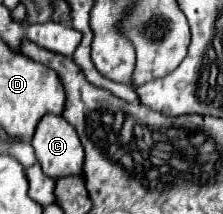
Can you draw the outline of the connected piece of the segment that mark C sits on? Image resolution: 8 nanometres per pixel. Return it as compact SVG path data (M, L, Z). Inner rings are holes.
M43 116L31 144L47 176L61 178L83 172L83 146L75 128L63 116Z

